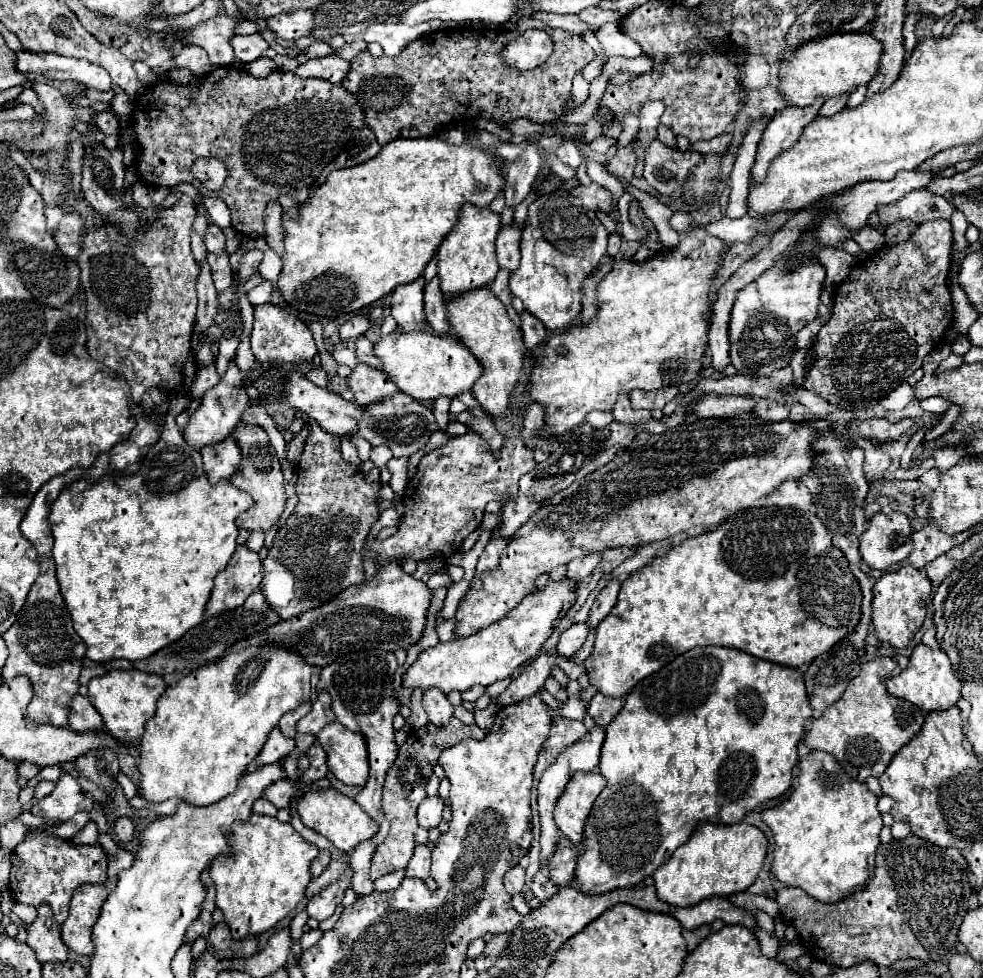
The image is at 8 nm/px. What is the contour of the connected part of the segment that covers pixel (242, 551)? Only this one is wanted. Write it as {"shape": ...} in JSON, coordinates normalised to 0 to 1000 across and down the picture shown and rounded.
{"shape":[[[241,557],[231,580],[219,590],[219,602],[211,617],[213,629],[223,629],[227,625],[247,619],[247,615],[266,596],[266,572],[261,565],[253,563],[249,557]]]}

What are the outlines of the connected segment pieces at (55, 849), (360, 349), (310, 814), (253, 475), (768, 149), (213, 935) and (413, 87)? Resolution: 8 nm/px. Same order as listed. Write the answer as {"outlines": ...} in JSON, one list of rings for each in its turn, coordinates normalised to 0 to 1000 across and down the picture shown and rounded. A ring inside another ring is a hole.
{"outlines":[[[[27,852],[27,860],[19,862],[11,872],[11,915],[17,923],[42,925],[48,923],[54,929],[56,942],[62,946],[70,934],[70,919],[74,911],[84,903],[107,903],[109,901],[109,874],[103,864],[74,864],[68,858],[52,856],[50,852]]],[[[365,345],[363,347],[363,367],[367,369],[367,371],[371,371],[371,373],[377,373],[377,375],[381,375],[381,377],[388,377],[390,373],[388,373],[388,369],[386,367],[381,367],[381,361],[379,361],[379,351],[373,347],[373,345]]],[[[339,805],[312,809],[312,811],[308,813],[308,817],[304,819],[302,829],[304,829],[306,839],[308,839],[314,848],[331,854],[343,868],[347,868],[347,870],[351,870],[351,872],[355,872],[363,862],[377,858],[377,856],[384,852],[384,848],[386,848],[386,844],[384,844],[359,817],[355,817],[353,813],[345,811],[345,809],[339,807]]],[[[243,433],[241,439],[235,445],[241,449],[241,453],[243,453],[245,461],[247,461],[243,482],[239,484],[239,488],[235,488],[235,494],[239,498],[251,502],[257,508],[257,512],[259,512],[259,518],[255,518],[255,520],[251,520],[249,525],[243,527],[241,539],[243,541],[251,541],[253,545],[261,545],[261,543],[274,545],[274,541],[284,533],[284,529],[286,529],[286,525],[290,520],[290,514],[292,514],[284,469],[280,465],[280,459],[276,457],[268,437]]],[[[837,101],[829,103],[823,109],[803,109],[803,111],[797,111],[797,116],[790,116],[780,126],[780,130],[776,134],[776,140],[772,144],[768,169],[764,173],[764,181],[762,181],[764,187],[776,185],[784,165],[792,156],[803,152],[809,144],[813,144],[817,132],[829,122],[829,118],[835,111],[835,107],[837,107]]],[[[221,944],[211,956],[211,970],[221,981],[237,981],[237,979],[255,979],[261,972],[261,960],[249,958],[247,962],[239,962],[233,954],[231,944]]],[[[467,29],[436,34],[416,44],[404,58],[377,58],[373,52],[369,52],[357,62],[357,73],[347,87],[363,97],[371,113],[373,130],[377,130],[386,148],[394,148],[406,140],[436,140],[445,130],[457,128],[461,124],[483,122],[483,118],[489,118],[489,113],[497,113],[504,122],[536,120],[542,124],[565,124],[579,99],[583,77],[605,58],[605,52],[593,44],[589,36],[573,30],[565,30],[565,58],[542,73],[516,69],[510,60],[510,50],[510,34],[499,30],[489,32]]]]}

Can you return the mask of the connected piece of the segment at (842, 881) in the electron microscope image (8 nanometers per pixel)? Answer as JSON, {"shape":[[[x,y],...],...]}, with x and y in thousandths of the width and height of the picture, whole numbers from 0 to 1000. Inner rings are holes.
{"shape":[[[825,768],[813,778],[811,801],[813,803],[801,819],[774,829],[774,837],[780,842],[788,858],[784,893],[799,905],[821,911],[831,921],[849,923],[860,915],[878,909],[888,897],[890,870],[894,866],[894,850],[898,846],[896,831],[892,827],[892,815],[882,807],[880,801],[864,797],[864,792],[851,782],[849,774],[837,768]]]}

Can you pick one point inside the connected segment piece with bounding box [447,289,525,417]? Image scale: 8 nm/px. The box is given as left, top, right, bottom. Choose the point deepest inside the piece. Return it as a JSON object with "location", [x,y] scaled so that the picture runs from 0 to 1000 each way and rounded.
{"location":[489,327]}

